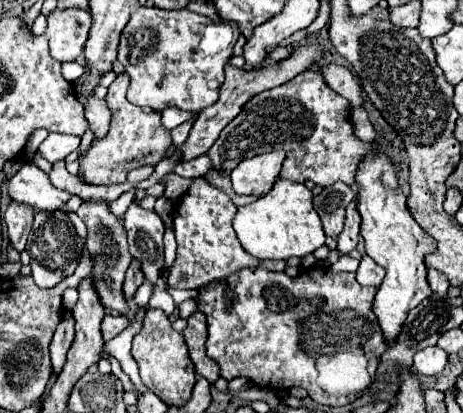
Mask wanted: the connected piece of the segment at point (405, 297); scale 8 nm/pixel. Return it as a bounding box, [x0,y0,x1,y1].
[356,152,436,346]

